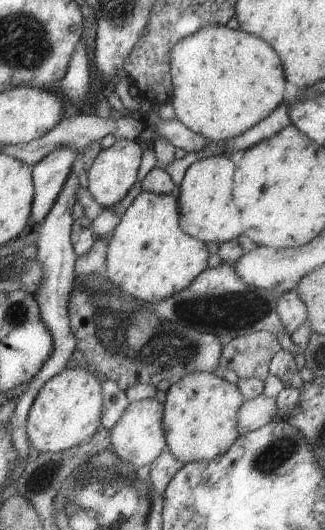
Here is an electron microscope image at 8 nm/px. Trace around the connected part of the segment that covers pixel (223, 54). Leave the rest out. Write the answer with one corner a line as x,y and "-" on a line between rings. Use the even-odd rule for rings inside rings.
207,24
207,26
199,28
197,32
193,32
193,34
185,36
185,38
177,40
170,50
170,72
173,92
169,102
173,107
175,119
187,126
191,132
204,136
208,142
212,140
217,140
217,142
219,140
231,140
234,136
243,134
245,130
255,126
263,118
267,118
283,102
283,88
285,88
286,78
277,52
265,40
259,38
259,36
253,36
253,34
243,32
239,28
227,28
225,24

